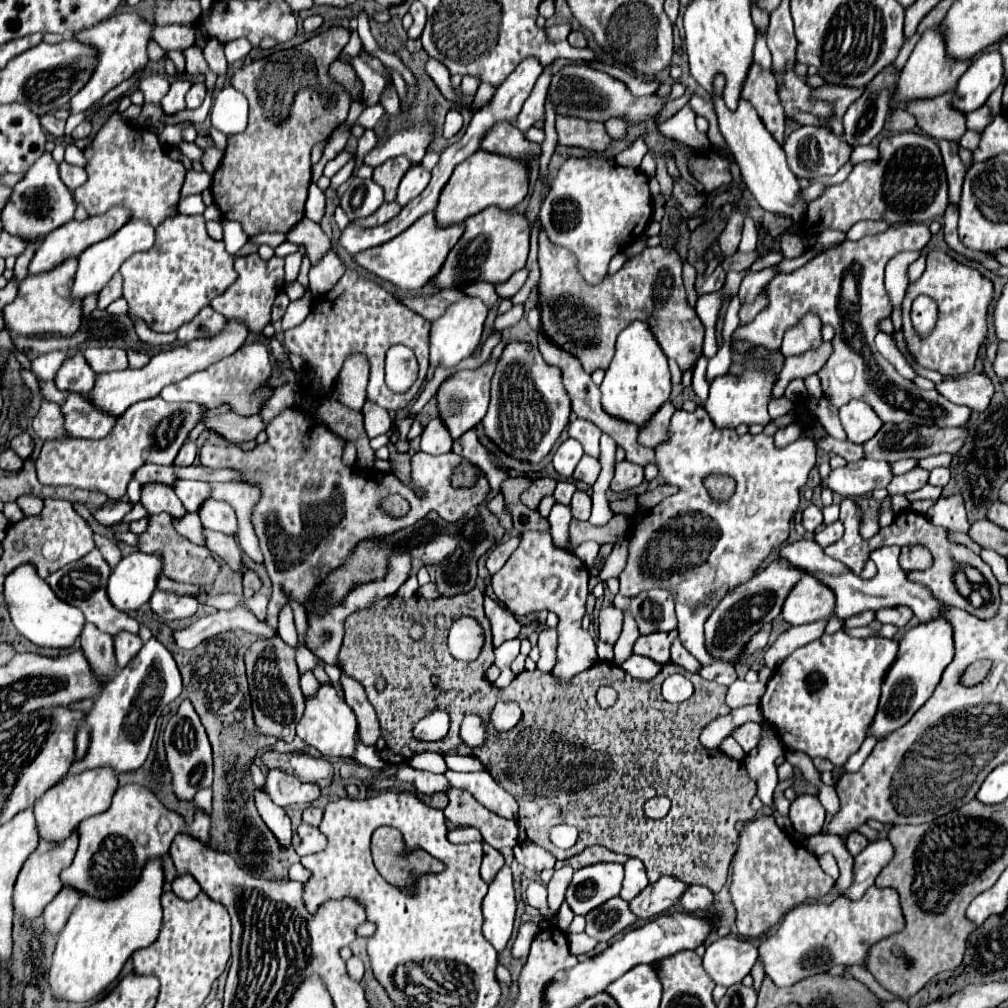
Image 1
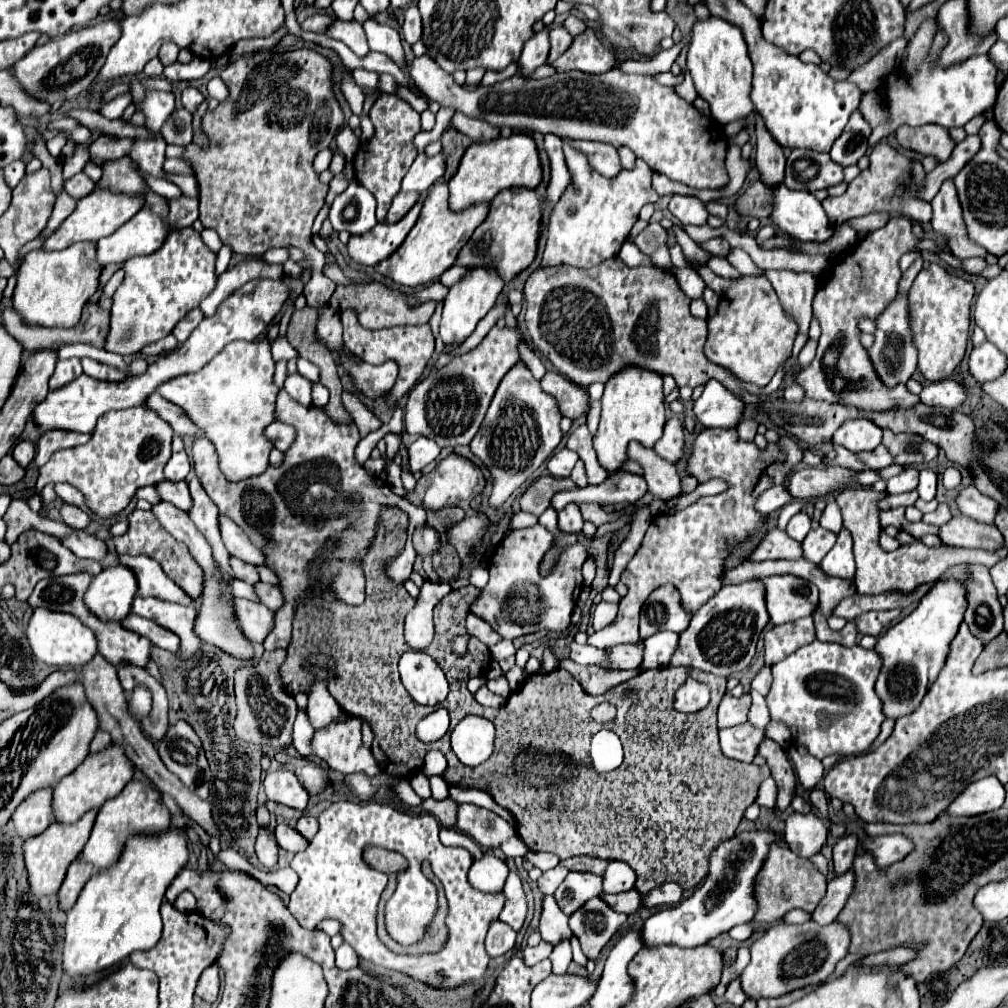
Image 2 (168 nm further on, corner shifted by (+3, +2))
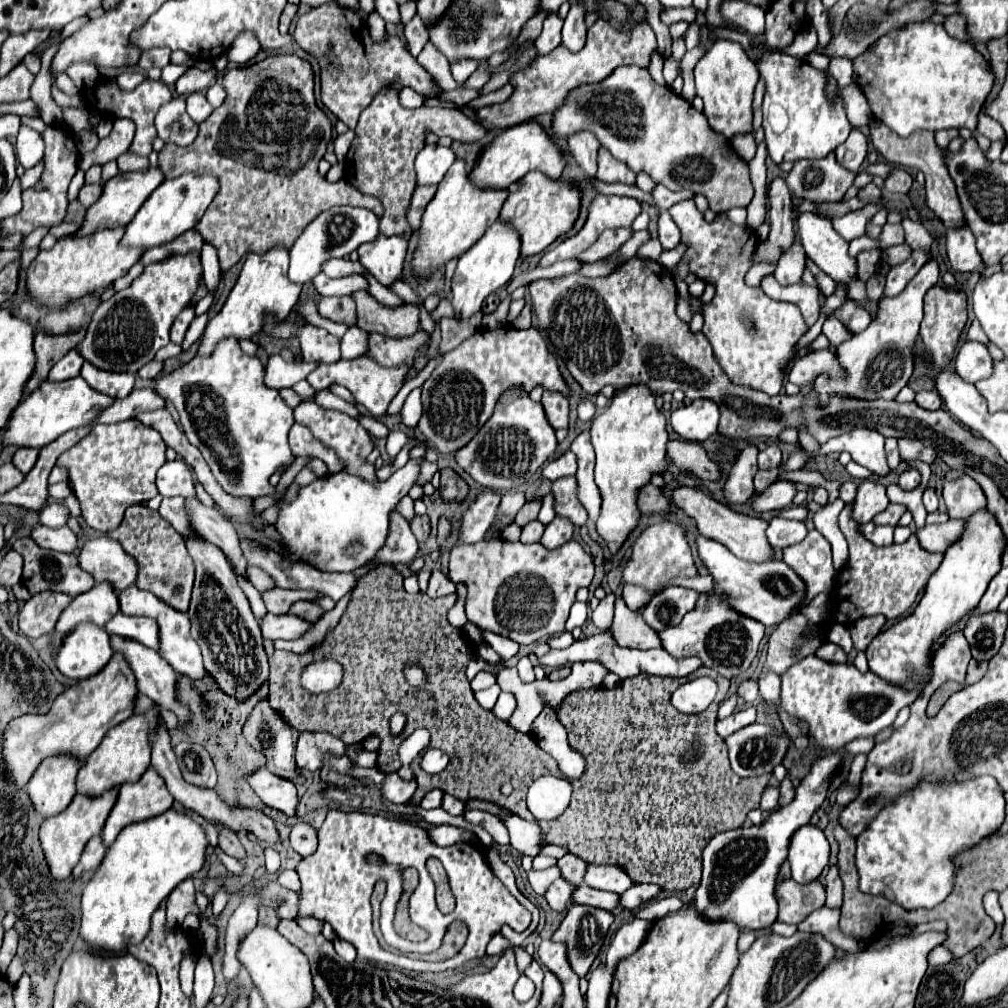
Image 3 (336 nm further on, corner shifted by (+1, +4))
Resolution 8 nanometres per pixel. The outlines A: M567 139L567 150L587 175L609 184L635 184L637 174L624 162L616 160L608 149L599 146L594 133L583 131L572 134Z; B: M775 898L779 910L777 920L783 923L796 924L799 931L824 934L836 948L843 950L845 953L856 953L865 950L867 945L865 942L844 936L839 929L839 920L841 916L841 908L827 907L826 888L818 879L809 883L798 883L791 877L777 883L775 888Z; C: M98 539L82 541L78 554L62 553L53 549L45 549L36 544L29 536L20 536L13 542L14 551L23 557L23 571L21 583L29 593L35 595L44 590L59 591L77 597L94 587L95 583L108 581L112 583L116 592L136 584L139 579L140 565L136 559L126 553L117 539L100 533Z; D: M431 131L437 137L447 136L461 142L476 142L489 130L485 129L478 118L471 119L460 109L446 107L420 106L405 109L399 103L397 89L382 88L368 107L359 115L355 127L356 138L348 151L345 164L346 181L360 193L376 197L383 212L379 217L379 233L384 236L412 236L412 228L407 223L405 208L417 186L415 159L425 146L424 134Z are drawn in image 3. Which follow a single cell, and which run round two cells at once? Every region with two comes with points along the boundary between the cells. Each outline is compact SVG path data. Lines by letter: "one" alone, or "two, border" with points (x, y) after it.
A: two, border (599, 146), (596, 154), (596, 171), (594, 176)
B: two, border (824, 904), (814, 909), (796, 924)
C: two, border (77, 554), (77, 561), (94, 577), (95, 582)
D: one

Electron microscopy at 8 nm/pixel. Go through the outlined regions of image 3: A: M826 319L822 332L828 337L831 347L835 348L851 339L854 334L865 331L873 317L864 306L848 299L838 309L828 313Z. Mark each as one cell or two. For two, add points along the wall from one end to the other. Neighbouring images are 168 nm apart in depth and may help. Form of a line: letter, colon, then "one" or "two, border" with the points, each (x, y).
A: two, border (827, 320), (832, 317), (837, 318), (853, 334)

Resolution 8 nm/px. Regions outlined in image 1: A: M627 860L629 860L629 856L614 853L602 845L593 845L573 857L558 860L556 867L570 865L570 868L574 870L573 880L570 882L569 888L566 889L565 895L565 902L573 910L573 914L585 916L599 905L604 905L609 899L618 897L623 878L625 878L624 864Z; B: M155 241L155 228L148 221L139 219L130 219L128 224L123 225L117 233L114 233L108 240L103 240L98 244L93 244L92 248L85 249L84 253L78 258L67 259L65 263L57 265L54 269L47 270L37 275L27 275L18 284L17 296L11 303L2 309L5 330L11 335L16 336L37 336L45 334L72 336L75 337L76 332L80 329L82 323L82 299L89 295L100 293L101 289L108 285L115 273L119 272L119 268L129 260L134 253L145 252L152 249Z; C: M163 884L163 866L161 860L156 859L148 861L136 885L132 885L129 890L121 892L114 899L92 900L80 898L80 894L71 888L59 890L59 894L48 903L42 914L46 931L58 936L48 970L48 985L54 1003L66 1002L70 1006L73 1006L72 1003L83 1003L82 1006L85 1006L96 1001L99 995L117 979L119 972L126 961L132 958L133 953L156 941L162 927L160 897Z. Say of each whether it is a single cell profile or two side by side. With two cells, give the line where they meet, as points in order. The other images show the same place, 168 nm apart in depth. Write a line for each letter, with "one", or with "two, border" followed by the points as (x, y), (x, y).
A: two, border (623, 864), (608, 861), (595, 862), (574, 870)
B: two, border (78, 258), (70, 287), (70, 294), (74, 298), (81, 300)
C: two, border (80, 898), (68, 917), (58, 935)

